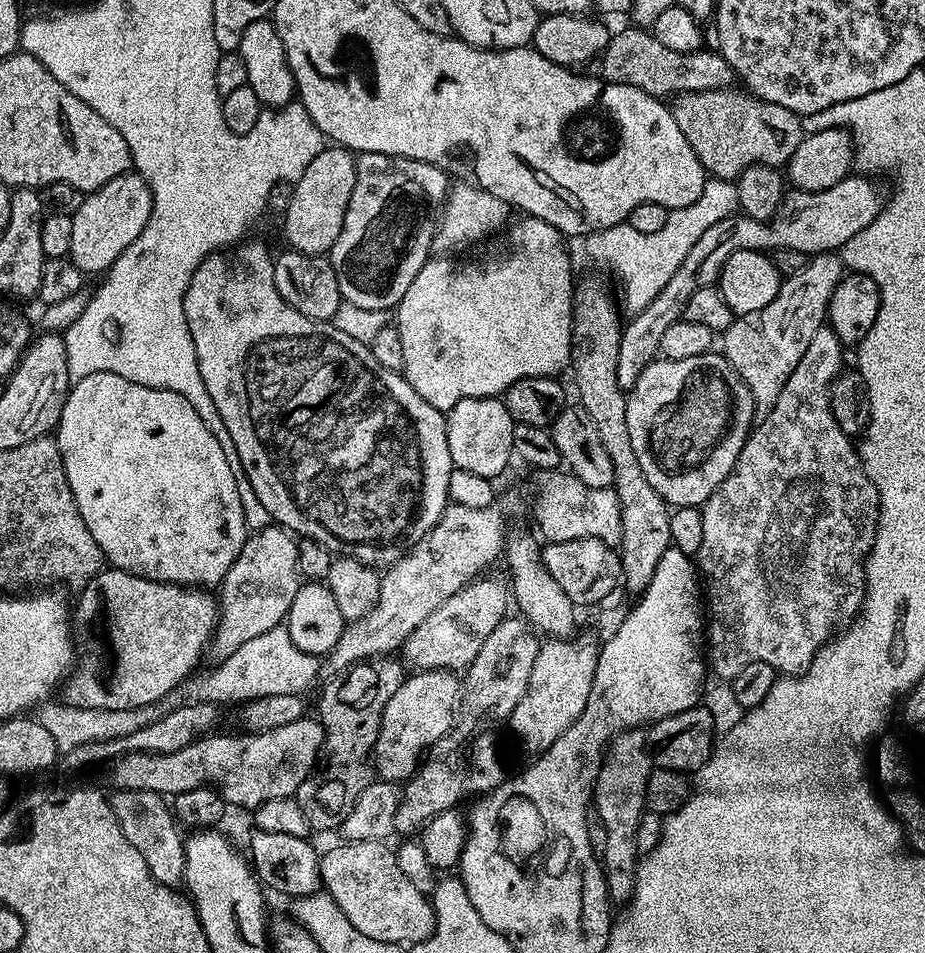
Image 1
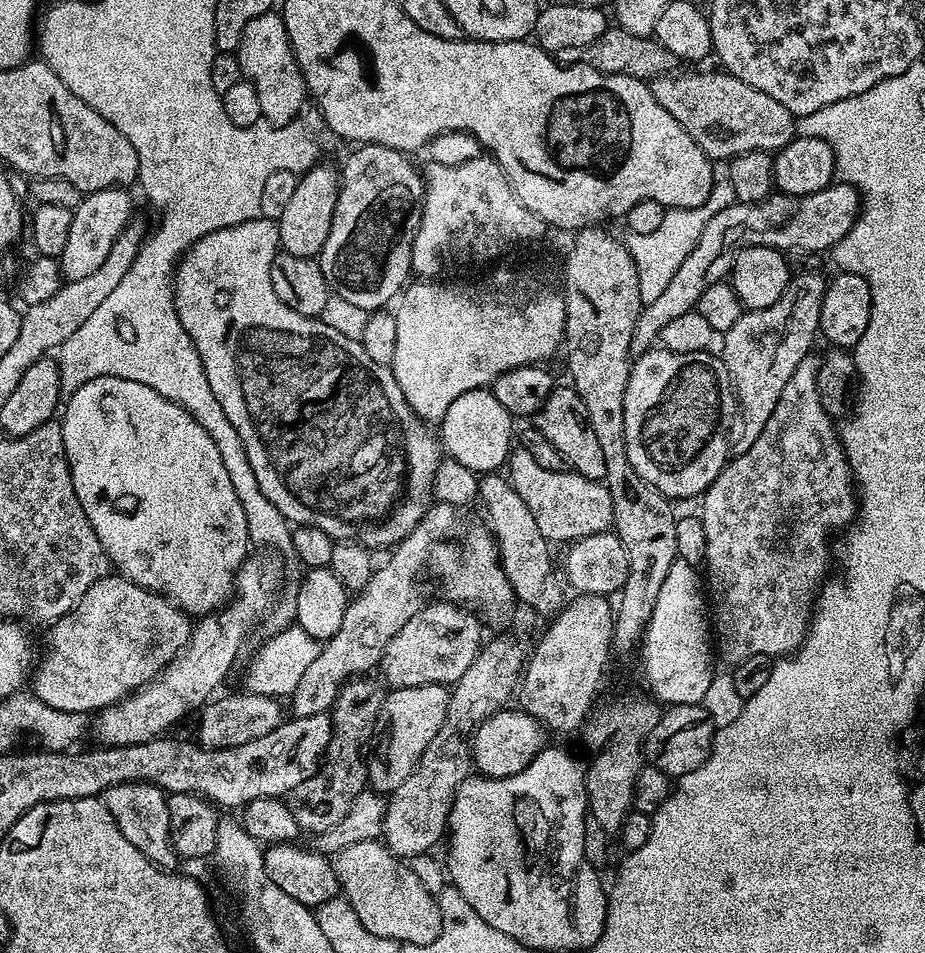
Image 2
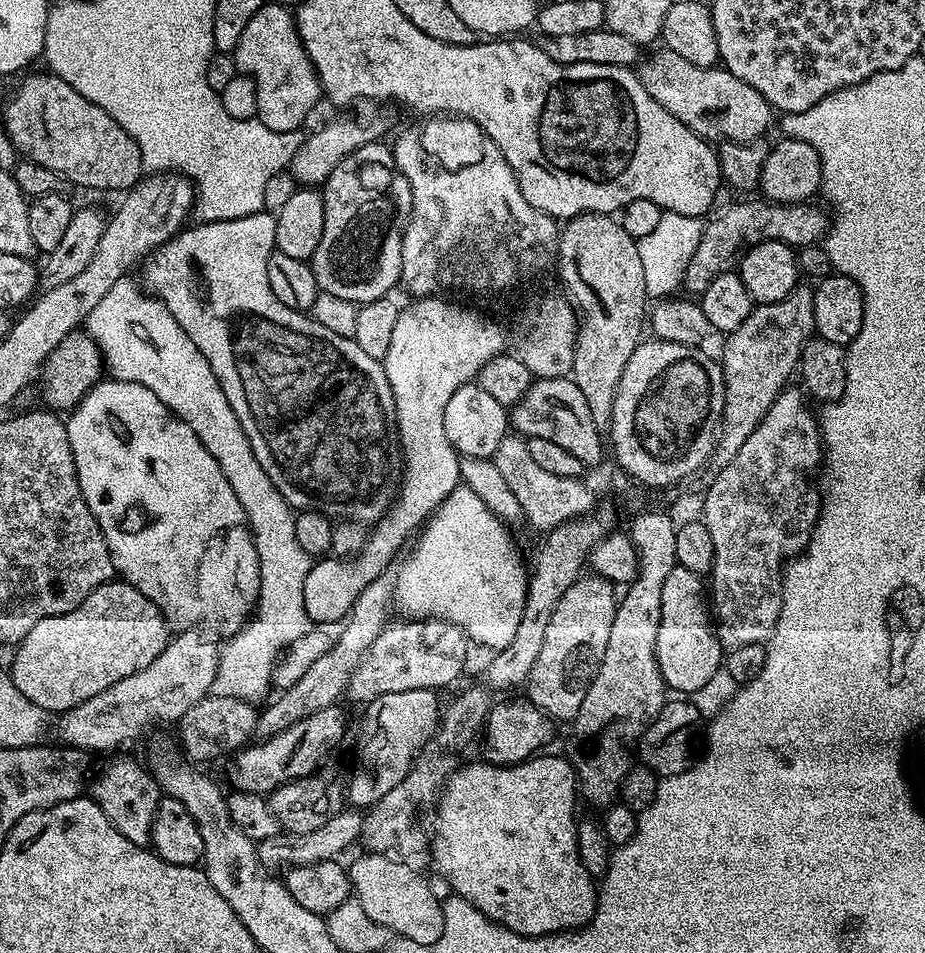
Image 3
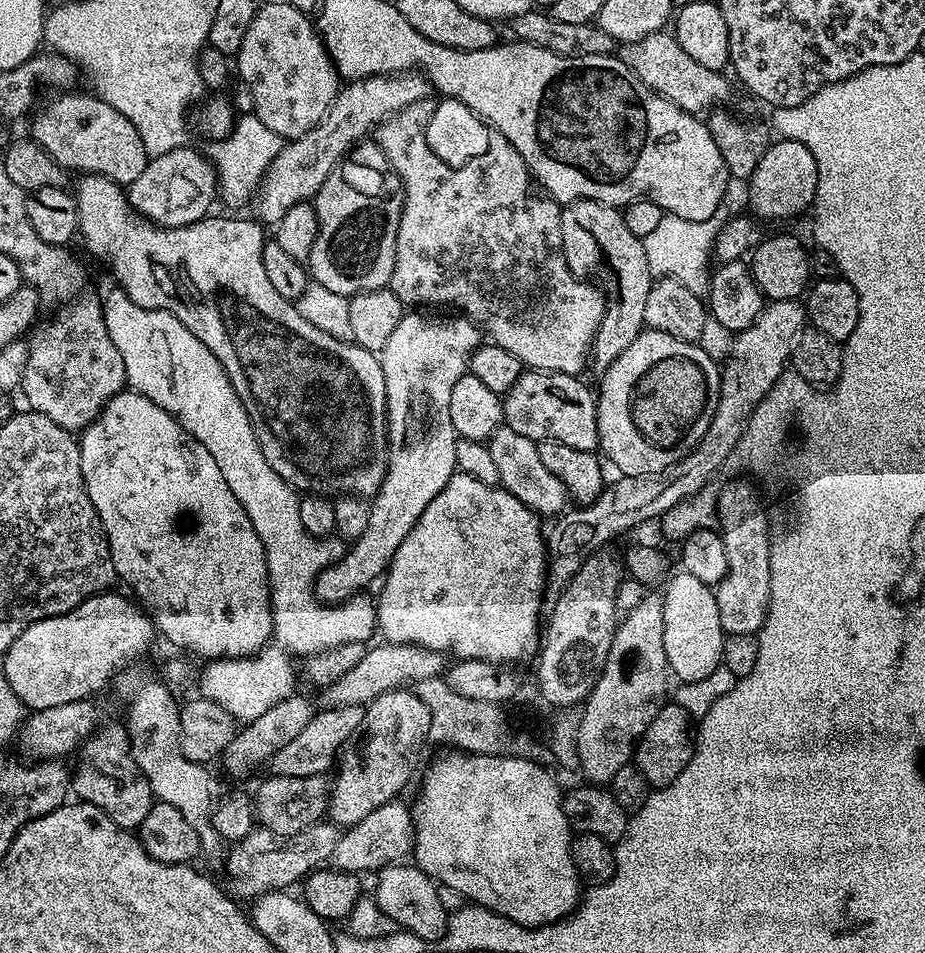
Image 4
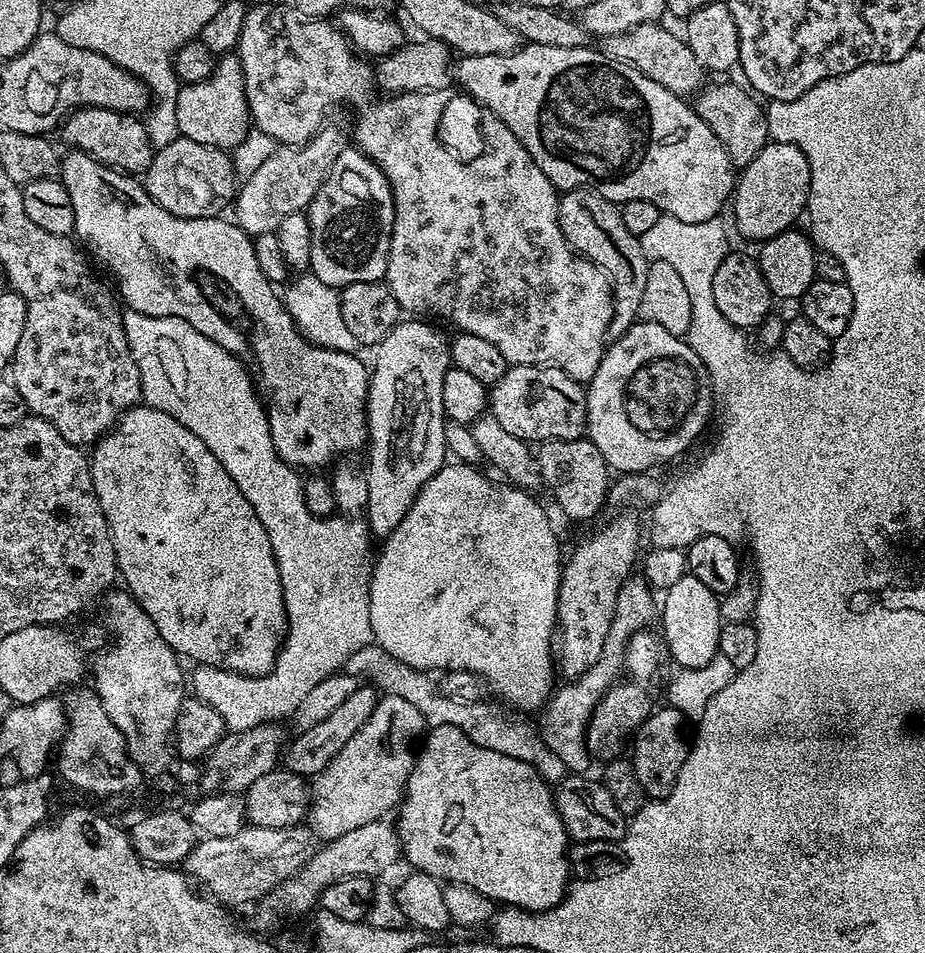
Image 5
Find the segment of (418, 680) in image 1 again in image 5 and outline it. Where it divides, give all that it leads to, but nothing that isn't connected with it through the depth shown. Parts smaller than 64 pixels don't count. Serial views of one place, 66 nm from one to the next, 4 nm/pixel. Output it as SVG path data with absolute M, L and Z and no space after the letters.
M381 695L374 706L374 714L366 718L366 726L334 754L334 758L321 772L310 780L310 799L306 813L307 827L312 829L317 841L327 842L334 838L342 838L350 830L358 830L358 826L366 826L375 820L384 820L387 812L399 805L404 787L416 764L418 741L425 735L426 725L422 714L413 703L403 698Z

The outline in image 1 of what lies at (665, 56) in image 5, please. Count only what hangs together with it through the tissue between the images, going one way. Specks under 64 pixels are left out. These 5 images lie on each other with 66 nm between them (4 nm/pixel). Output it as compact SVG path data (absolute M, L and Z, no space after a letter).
M735 87L715 88L705 92L682 92L671 101L674 122L678 122L678 130L686 134L686 142L690 142L690 150L698 154L698 162L702 162L705 173L721 182L735 181L752 164L765 164L774 169L787 165L789 158L798 150L805 138L801 117L786 110L786 106L771 104L747 91L735 92Z

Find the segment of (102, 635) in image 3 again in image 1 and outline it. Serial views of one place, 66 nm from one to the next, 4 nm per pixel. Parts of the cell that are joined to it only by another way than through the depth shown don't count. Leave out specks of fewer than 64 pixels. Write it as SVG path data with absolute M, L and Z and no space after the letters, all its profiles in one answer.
M111 566L97 572L94 579L79 589L80 601L74 604L74 620L84 628L108 628L108 668L100 657L99 642L90 641L88 649L81 656L79 653L78 663L63 681L63 703L79 708L130 710L151 708L159 705L163 696L172 691L173 695L197 671L196 663L206 652L216 631L218 600L208 592L211 591L189 590L182 584L163 584Z

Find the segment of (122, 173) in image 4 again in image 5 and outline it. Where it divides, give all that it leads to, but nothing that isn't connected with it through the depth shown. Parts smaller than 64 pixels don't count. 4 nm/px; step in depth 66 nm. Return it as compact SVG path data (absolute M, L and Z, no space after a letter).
M78 108L63 121L62 133L67 147L90 154L111 168L119 168L125 174L143 174L153 158L147 123L139 115L115 112L105 108Z

